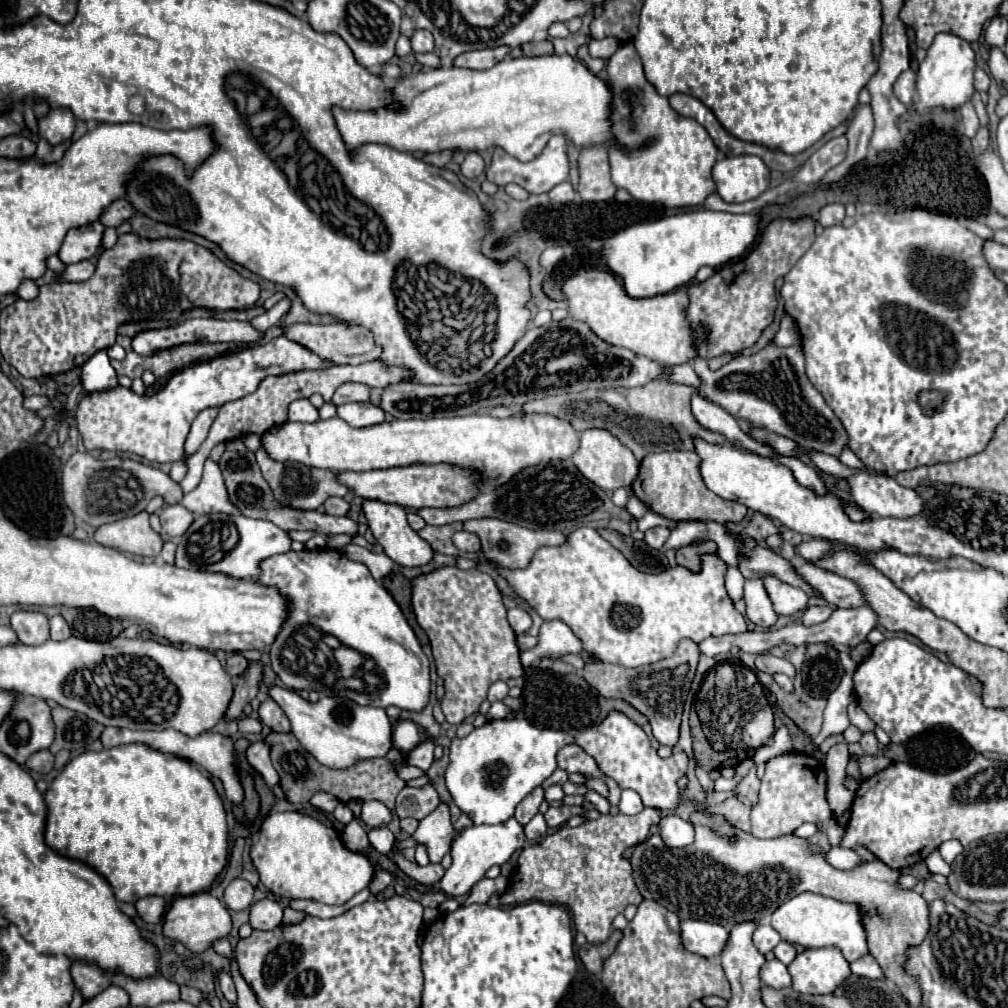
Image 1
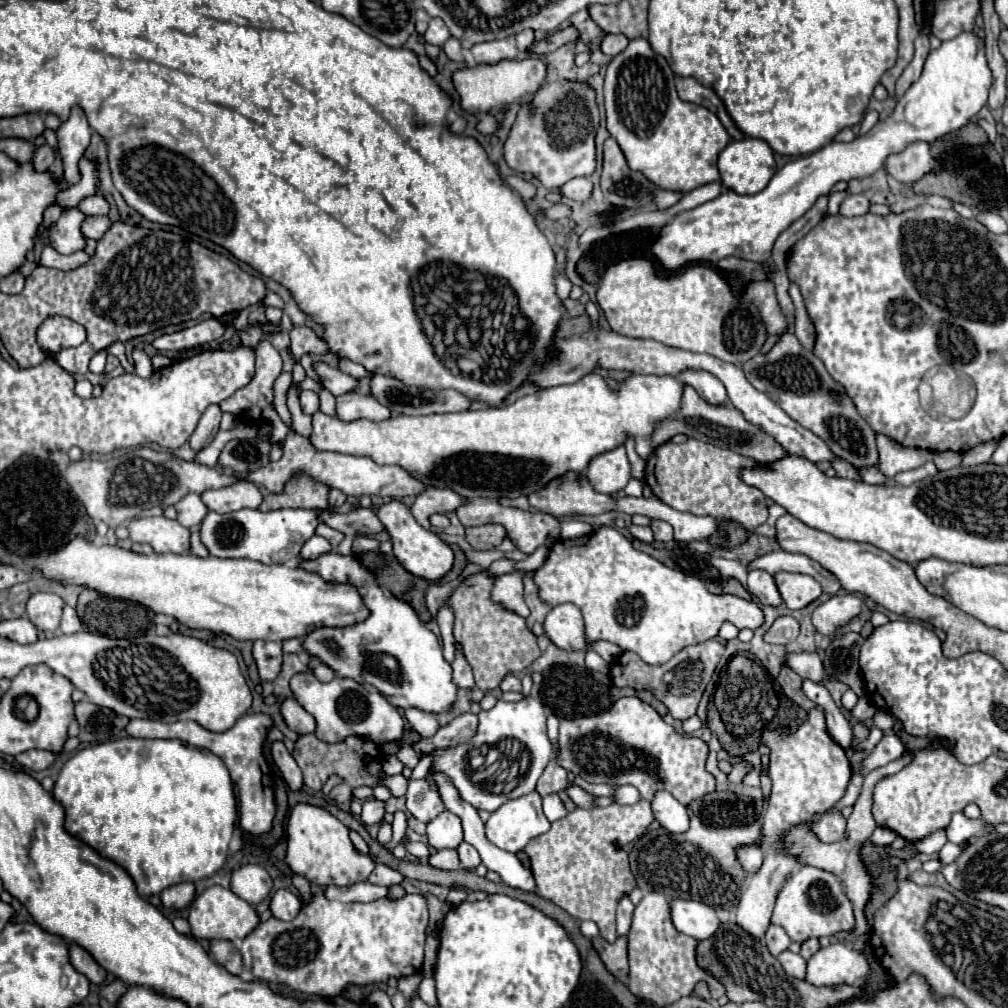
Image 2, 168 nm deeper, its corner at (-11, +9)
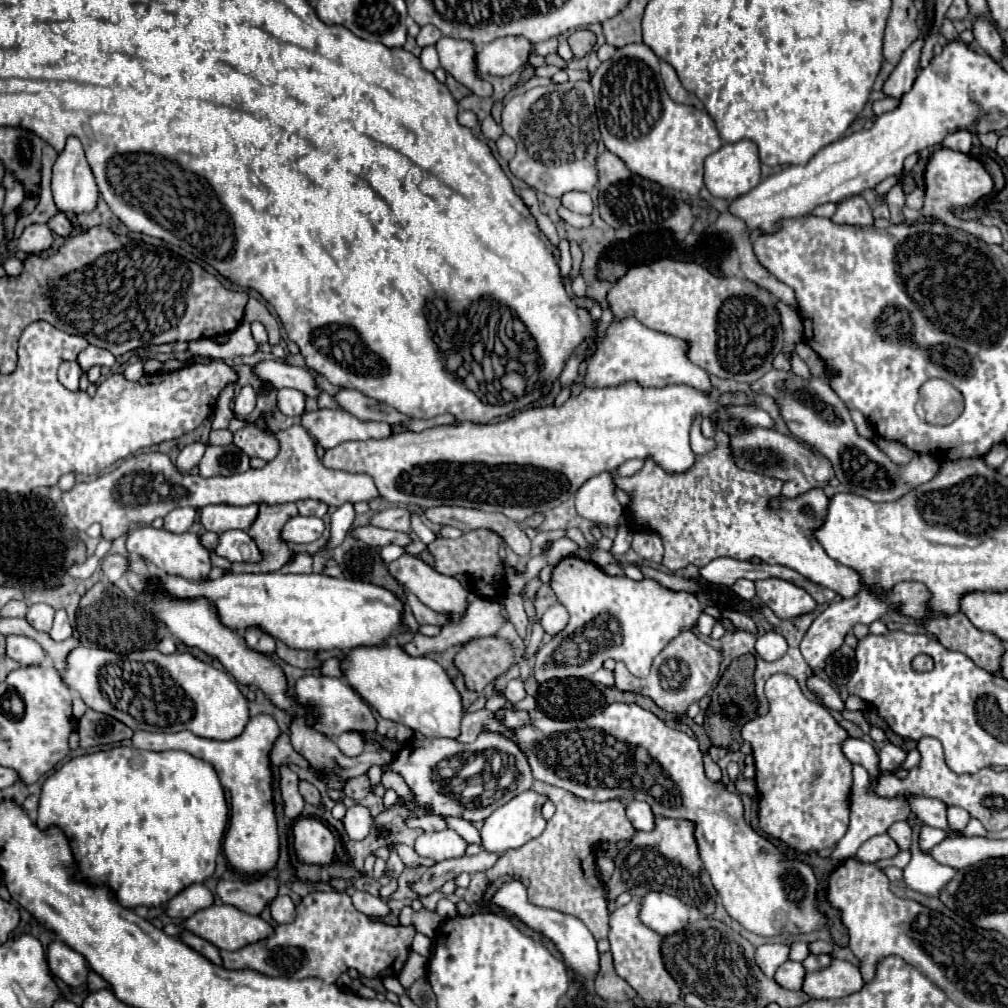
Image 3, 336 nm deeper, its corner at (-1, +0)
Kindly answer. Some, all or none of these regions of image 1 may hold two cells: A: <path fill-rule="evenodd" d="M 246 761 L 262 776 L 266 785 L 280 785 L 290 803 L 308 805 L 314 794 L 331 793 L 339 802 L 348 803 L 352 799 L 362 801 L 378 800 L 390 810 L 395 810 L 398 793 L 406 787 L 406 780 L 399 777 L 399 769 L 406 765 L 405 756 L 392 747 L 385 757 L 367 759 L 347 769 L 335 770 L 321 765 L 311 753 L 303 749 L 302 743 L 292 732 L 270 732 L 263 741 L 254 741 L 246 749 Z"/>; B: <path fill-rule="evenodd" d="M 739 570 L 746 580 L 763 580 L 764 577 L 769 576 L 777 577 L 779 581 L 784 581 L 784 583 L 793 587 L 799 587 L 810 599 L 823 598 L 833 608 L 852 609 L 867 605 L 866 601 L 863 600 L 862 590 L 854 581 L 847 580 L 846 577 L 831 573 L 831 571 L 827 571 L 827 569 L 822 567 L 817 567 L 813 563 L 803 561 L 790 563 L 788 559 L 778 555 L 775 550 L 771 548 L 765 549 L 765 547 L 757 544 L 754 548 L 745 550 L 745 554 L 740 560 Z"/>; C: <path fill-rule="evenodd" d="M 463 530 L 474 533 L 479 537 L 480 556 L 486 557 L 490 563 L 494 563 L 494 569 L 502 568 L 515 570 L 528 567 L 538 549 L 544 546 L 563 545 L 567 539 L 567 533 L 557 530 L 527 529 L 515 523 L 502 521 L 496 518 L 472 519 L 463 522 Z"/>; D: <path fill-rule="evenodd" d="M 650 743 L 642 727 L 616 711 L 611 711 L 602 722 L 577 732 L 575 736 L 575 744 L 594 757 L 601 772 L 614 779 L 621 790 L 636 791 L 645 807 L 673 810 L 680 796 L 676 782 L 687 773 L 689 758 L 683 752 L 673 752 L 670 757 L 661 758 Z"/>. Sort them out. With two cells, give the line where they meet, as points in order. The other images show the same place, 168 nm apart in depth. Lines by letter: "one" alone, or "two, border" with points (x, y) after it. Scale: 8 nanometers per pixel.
A: two, border (265, 741), (269, 751), (269, 759), (277, 772), (279, 783)
B: two, border (797, 563), (794, 566), (795, 570), (820, 597)
C: one
D: one

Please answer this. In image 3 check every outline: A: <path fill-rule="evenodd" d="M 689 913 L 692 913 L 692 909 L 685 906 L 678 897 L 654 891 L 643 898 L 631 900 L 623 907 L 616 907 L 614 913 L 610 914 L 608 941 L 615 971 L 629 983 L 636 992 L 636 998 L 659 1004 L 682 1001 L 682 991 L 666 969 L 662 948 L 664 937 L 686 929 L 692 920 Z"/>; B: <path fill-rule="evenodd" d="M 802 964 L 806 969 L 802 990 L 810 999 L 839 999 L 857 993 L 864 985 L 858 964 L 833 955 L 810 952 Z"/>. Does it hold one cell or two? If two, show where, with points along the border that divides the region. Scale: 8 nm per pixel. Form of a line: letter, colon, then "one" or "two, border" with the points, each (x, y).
A: two, border (639, 899), (639, 918), (663, 938)
B: two, border (833, 957), (826, 966), (806, 972)

